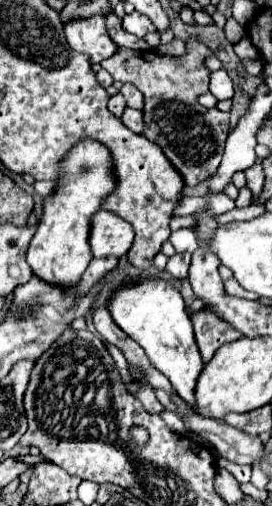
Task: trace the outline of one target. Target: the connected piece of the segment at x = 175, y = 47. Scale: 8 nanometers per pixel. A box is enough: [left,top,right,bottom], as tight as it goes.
[155,38,186,56]

